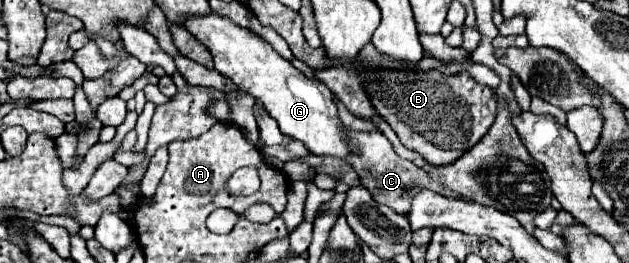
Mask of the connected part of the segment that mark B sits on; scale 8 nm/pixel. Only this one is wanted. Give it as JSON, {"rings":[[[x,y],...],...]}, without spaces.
{"rings":[[[414,69],[376,71],[376,73],[366,75],[366,91],[368,91],[378,115],[396,131],[400,141],[408,149],[420,153],[424,157],[424,161],[428,161],[430,165],[450,165],[450,163],[458,161],[460,155],[464,155],[468,149],[472,149],[488,133],[488,129],[492,127],[492,123],[496,119],[498,103],[496,103],[494,91],[486,85],[476,83],[466,73],[446,77],[438,71],[426,71],[426,73],[414,71]]]}

